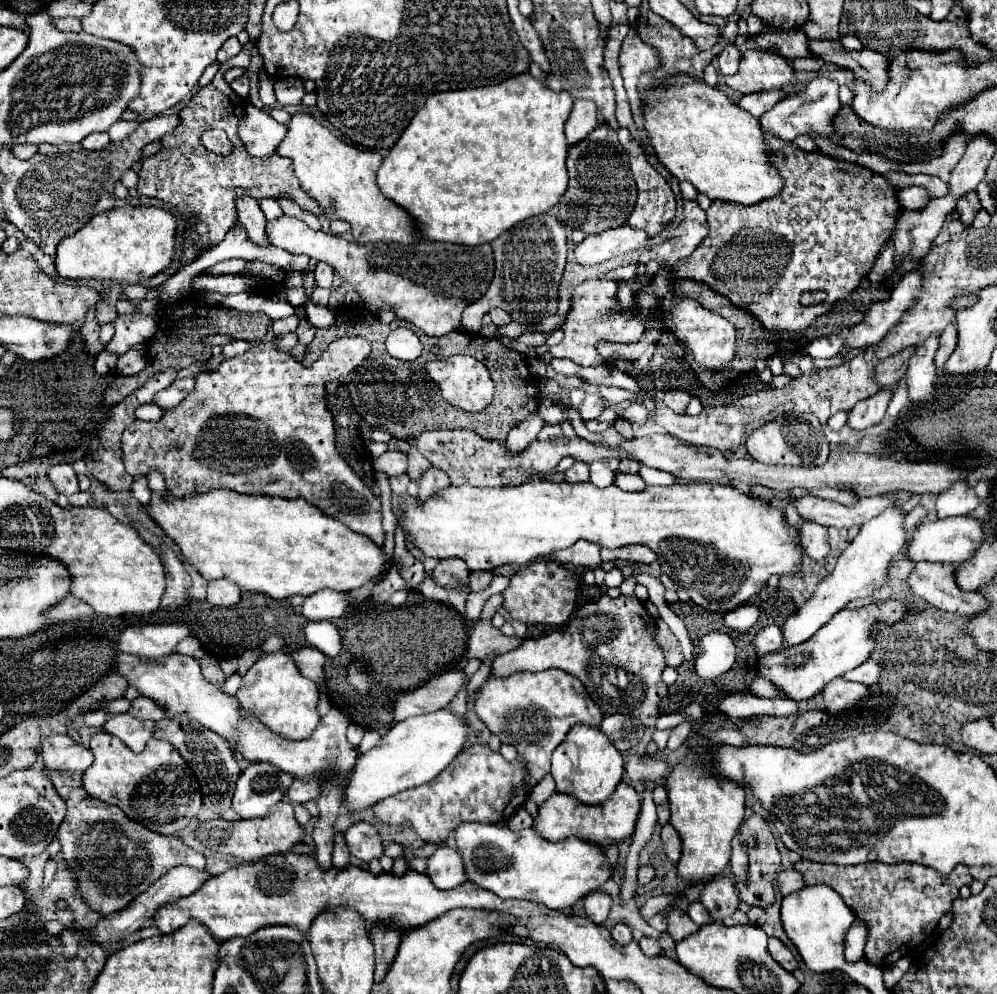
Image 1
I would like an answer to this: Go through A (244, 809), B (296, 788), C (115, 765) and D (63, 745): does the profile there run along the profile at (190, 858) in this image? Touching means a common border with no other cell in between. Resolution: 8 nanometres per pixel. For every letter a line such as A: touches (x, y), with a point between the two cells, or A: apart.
A: apart
B: apart
C: touches (121, 810)
D: touches (65, 772)

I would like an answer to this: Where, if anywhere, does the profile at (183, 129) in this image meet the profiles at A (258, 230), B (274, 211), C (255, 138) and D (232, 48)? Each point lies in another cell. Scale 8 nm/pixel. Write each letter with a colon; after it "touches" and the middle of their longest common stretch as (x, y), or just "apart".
A: touches (236, 200)
B: touches (267, 197)
C: touches (244, 144)
D: touches (232, 57)

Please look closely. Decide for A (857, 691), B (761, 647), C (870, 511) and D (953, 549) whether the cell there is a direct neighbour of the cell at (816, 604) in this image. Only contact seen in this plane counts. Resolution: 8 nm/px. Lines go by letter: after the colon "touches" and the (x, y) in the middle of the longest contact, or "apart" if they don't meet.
A: apart
B: touches (782, 638)
C: touches (877, 515)
D: touches (907, 542)

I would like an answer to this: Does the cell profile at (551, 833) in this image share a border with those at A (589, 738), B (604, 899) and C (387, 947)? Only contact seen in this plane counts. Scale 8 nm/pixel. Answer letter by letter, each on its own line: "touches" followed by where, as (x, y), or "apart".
A: touches (587, 804)
B: apart
C: apart

